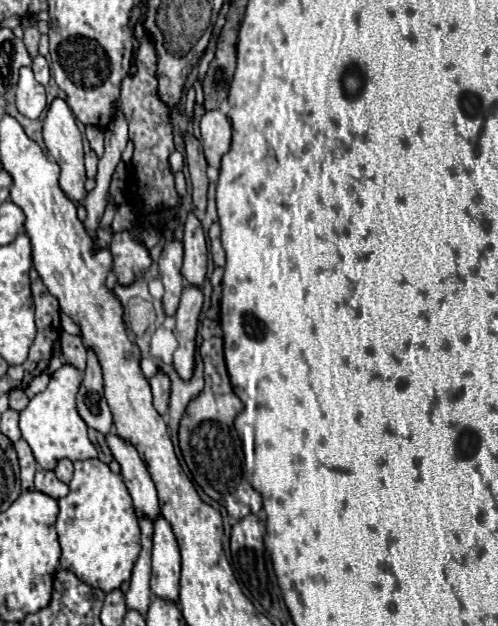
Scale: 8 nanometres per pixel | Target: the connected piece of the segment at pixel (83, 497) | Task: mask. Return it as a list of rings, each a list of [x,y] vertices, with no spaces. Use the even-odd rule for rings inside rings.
[[[100,459],[76,461],[74,477],[70,481],[70,493],[64,499],[60,499],[58,505],[60,505],[60,515],[56,519],[56,531],[58,531],[58,543],[62,547],[60,565],[72,571],[76,577],[80,577],[84,583],[98,587],[104,593],[110,593],[112,589],[118,589],[124,581],[128,581],[140,553],[140,527],[124,479],[112,473],[110,467]]]

